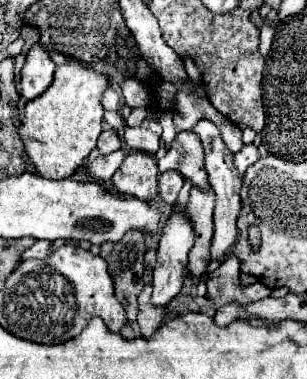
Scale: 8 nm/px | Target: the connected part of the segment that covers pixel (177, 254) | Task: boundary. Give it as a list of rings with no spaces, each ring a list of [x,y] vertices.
[[[173,212],[163,228],[161,242],[157,248],[157,264],[153,268],[153,296],[151,302],[155,306],[167,306],[181,290],[183,278],[185,278],[185,266],[187,266],[187,256],[193,246],[193,228],[189,224],[189,218],[185,212]]]

